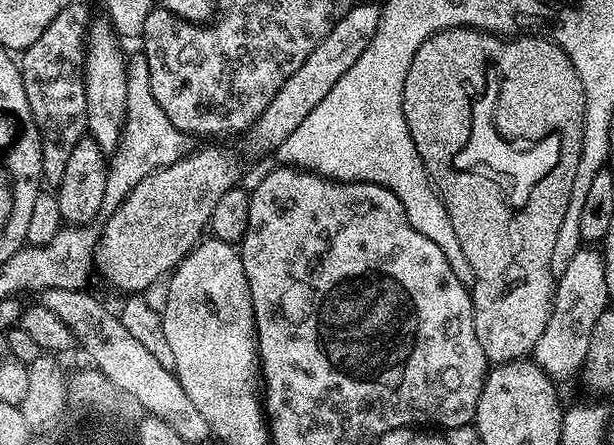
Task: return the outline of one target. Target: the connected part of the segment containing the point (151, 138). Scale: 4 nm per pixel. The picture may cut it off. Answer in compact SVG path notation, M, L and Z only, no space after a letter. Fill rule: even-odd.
M138 50L126 62L126 81L128 82L128 100L126 102L126 117L118 145L114 148L108 160L106 170L106 185L104 186L104 202L101 211L109 214L115 212L124 202L126 195L132 191L148 174L159 172L162 168L172 166L178 160L188 155L191 137L182 132L172 122L168 122L168 114L160 110L160 102L146 92L146 83L150 80L148 62L143 51Z

